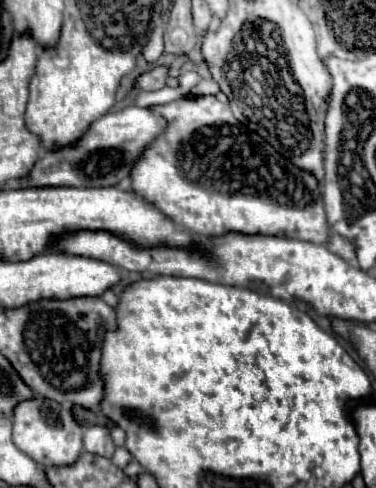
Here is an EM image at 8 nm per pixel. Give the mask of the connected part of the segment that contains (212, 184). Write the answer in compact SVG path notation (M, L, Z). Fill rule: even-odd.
M180 97L172 103L166 105L156 105L156 107L148 107L150 111L158 113L164 121L166 121L166 131L160 133L158 137L152 139L150 145L144 147L140 159L134 163L132 171L130 171L130 179L132 179L132 189L138 197L142 197L144 201L152 203L158 211L162 211L166 217L170 217L176 225L180 225L182 229L194 233L194 235L222 235L222 231L250 231L250 235L254 235L254 231L262 233L262 235L286 235L290 239L302 239L302 241L310 241L310 243L326 243L330 229L328 229L328 221L326 221L326 213L324 213L324 201L322 201L322 193L320 187L316 183L316 179L294 167L288 159L284 159L280 153L276 153L258 133L250 131L246 125L242 125L230 111L230 107L226 103L216 101L216 97Z

